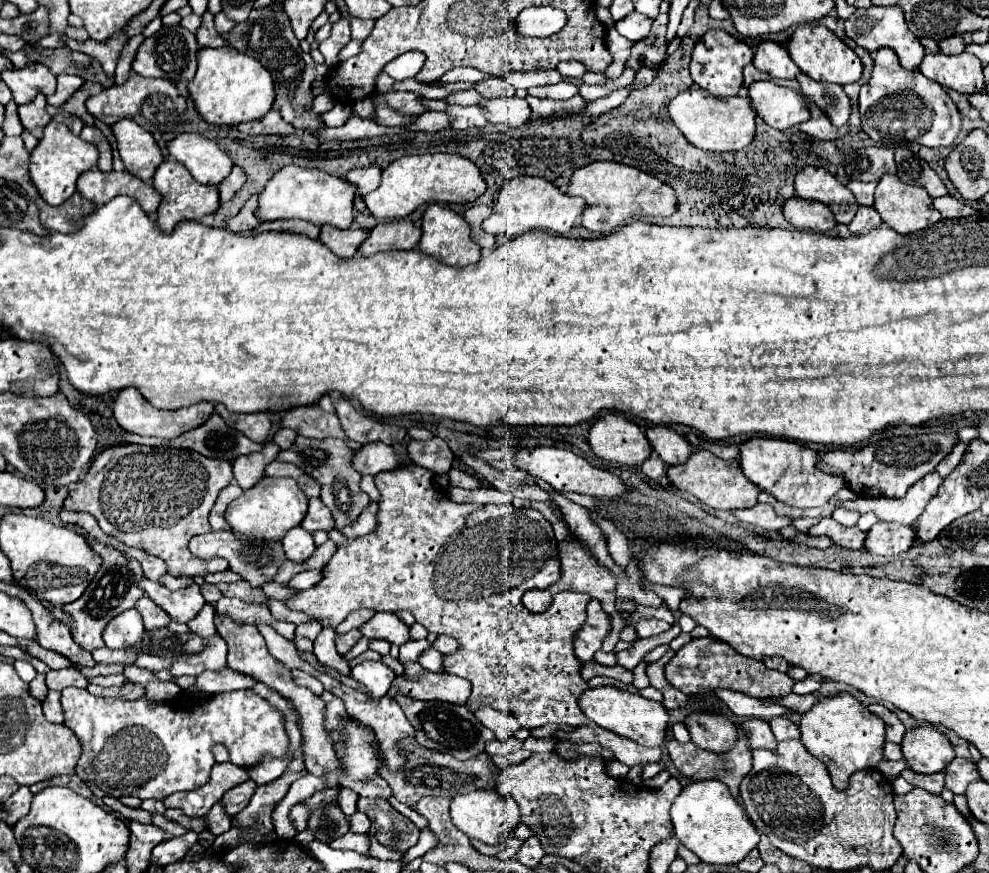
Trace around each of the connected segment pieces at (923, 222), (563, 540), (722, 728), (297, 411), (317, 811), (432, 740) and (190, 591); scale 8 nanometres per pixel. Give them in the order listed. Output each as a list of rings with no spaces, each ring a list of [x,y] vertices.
[[[884,176],[878,186],[876,186],[876,196],[874,196],[874,208],[878,210],[878,214],[882,216],[882,220],[892,226],[898,234],[910,234],[910,232],[918,232],[922,228],[928,228],[930,224],[936,224],[942,214],[932,206],[932,198],[928,196],[928,192],[920,186],[912,186],[912,184],[904,184],[900,178],[896,176]]]
[[[522,500],[526,506],[542,512],[554,526],[554,532],[556,532],[556,538],[560,540],[560,562],[562,562],[562,576],[560,580],[556,582],[556,588],[558,592],[562,590],[582,590],[582,592],[588,592],[592,598],[598,598],[602,604],[604,604],[604,610],[612,616],[612,632],[604,638],[604,644],[602,644],[602,650],[604,652],[614,652],[614,646],[616,642],[620,640],[620,630],[624,628],[622,624],[622,618],[620,618],[620,612],[616,610],[614,602],[616,602],[616,578],[610,570],[606,570],[604,566],[598,564],[596,556],[592,554],[590,546],[586,542],[582,542],[580,538],[572,536],[572,540],[568,540],[568,526],[564,520],[560,520],[560,516],[556,516],[556,512],[552,512],[552,504],[550,502],[538,502],[538,500]]]
[[[694,712],[686,720],[686,728],[690,730],[692,742],[702,750],[724,754],[736,746],[738,732],[736,726],[724,718],[706,712]]]
[[[318,404],[308,406],[308,408],[292,408],[292,412],[286,412],[286,416],[280,422],[282,428],[290,428],[300,436],[308,436],[308,438],[344,438],[344,442],[348,444],[348,448],[352,448],[354,452],[360,450],[360,444],[346,438],[344,430],[340,426],[340,420],[336,414],[324,412]]]
[[[340,786],[324,788],[324,792],[316,792],[316,796],[304,800],[304,804],[312,810],[306,828],[312,830],[314,838],[324,844],[330,844],[348,832],[346,814],[340,810],[340,806],[336,806],[338,794]]]
[[[396,694],[394,700],[400,704],[406,718],[414,726],[416,742],[424,748],[448,752],[458,760],[468,760],[480,752],[484,752],[486,742],[496,738],[492,730],[482,726],[480,720],[472,712],[468,712],[466,706],[456,706],[456,704],[446,704],[446,702],[424,702],[424,700],[420,702],[420,700],[414,700],[408,696],[400,696],[400,694]]]
[[[144,578],[138,584],[148,598],[152,598],[162,610],[168,612],[168,616],[172,618],[172,622],[190,622],[206,604],[204,596],[200,594],[200,586],[192,584],[180,590],[168,590],[158,582],[152,582],[148,578]]]

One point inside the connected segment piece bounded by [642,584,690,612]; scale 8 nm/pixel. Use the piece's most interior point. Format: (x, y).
(672, 597)

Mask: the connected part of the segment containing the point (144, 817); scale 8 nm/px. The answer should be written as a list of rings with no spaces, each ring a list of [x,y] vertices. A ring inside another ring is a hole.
[[[104,798],[104,804],[106,804],[108,808],[112,808],[116,814],[120,814],[120,816],[122,816],[124,820],[128,820],[128,822],[136,820],[136,822],[142,822],[142,824],[150,824],[150,820],[152,820],[152,814],[150,814],[150,812],[146,812],[146,810],[142,810],[142,808],[128,808],[128,806],[120,804],[120,800]]]

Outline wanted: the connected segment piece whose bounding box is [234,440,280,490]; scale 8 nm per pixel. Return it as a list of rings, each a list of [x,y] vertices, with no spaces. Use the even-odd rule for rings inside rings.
[[[268,440],[260,452],[252,452],[248,456],[238,456],[234,460],[234,478],[236,478],[236,484],[242,490],[252,488],[264,476],[266,464],[276,460],[278,452],[280,452],[280,448],[272,440]]]

